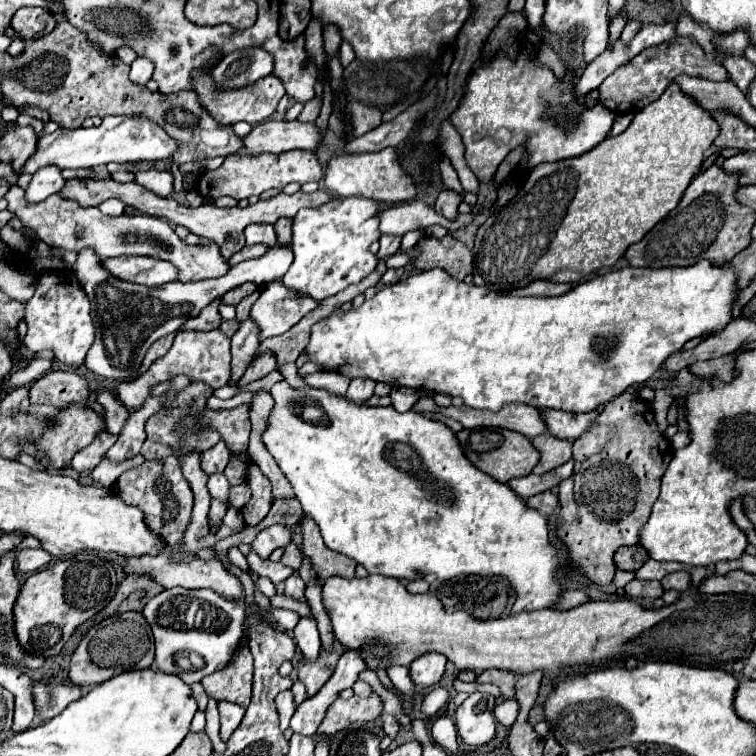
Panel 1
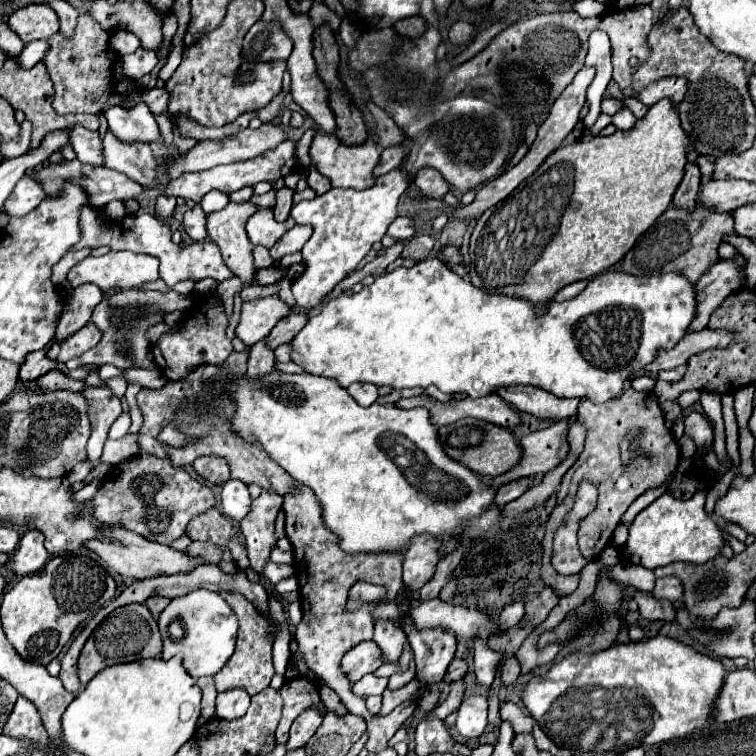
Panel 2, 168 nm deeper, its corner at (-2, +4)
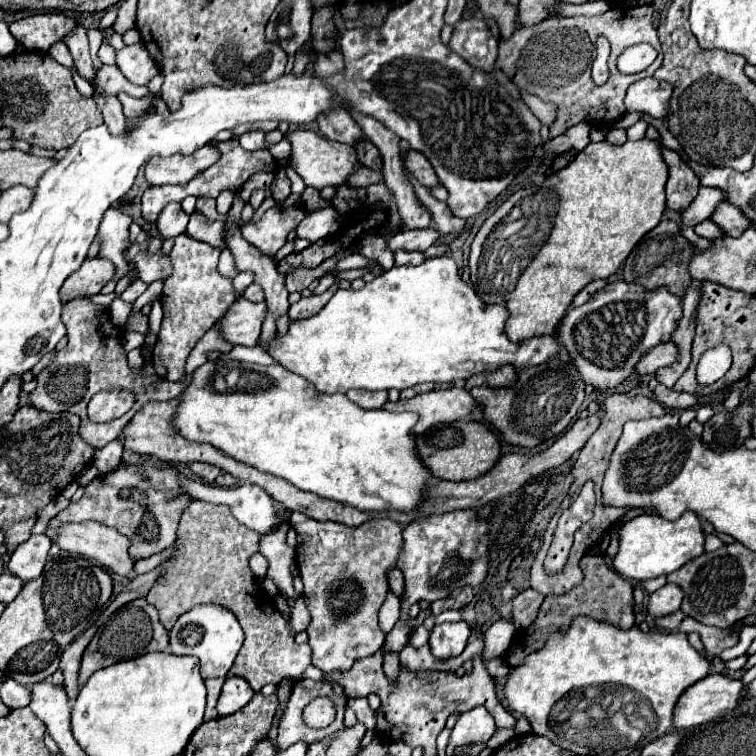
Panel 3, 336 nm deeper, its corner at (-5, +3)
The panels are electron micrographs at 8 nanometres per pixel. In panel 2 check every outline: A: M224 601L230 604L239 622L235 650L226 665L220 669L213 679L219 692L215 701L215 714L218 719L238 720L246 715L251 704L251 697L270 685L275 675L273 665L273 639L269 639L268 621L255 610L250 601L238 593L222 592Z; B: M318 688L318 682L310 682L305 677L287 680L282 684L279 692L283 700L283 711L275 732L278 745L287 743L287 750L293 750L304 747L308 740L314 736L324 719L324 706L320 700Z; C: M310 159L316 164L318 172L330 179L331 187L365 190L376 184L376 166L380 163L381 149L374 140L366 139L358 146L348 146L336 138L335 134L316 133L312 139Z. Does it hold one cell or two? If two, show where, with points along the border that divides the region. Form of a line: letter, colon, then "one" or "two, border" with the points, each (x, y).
A: two, border (219, 693), (221, 691), (242, 688), (250, 697)
B: two, border (323, 710), (319, 706), (312, 706), (303, 710), (290, 724), (287, 742)
C: one

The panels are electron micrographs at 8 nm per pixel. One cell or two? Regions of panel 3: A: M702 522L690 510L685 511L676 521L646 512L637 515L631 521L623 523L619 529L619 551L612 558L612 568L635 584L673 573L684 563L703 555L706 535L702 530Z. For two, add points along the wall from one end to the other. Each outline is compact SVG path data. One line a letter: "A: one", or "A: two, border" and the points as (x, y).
A: one

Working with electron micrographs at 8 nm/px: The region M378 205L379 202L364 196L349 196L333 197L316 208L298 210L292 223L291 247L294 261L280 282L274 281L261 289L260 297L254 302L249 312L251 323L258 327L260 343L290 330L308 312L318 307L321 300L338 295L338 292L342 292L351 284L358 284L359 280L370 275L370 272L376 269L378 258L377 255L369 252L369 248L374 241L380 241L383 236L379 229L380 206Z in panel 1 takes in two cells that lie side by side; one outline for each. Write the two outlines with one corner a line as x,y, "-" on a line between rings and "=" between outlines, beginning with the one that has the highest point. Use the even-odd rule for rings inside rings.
349,196
333,197
316,208
298,210
292,223
291,247
294,261
280,282
291,292
320,303
321,300
338,295
338,292
342,292
351,284
358,284
359,280
370,275
370,272
376,269
378,258
377,255
369,252
369,248
374,241
380,241
383,236
379,229
380,206
378,205
379,202
364,196
=
274,281
261,289
260,297
250,309
249,319
258,327
258,339
262,343
290,330
316,307
316,300
299,296
285,284

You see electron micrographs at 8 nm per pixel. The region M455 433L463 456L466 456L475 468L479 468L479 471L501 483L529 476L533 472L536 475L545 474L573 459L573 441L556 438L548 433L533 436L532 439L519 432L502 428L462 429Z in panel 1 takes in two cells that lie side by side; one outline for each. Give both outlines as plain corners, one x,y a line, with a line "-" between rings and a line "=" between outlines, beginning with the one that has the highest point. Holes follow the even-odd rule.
476,428
462,429
455,433
459,447
462,447
463,456
466,456
475,468
492,476
497,482
507,483
514,478
529,476
540,461
539,452
532,445
531,439
513,430
=
545,433
533,436
531,442
540,456
540,461
534,469
536,475
551,472
568,462
568,460
573,459
573,441
556,438

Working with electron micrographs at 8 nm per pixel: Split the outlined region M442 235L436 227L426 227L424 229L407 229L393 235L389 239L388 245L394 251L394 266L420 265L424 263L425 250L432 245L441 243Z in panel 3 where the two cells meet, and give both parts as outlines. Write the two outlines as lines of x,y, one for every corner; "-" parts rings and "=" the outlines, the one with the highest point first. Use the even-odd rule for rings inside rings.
436,227
411,230
403,228
389,239
388,245
394,252
400,250
425,252
432,245
441,243
441,239
442,235
=
396,251
394,252
394,266
420,265
420,263
424,263
425,258
426,256
424,255
424,252
421,251

